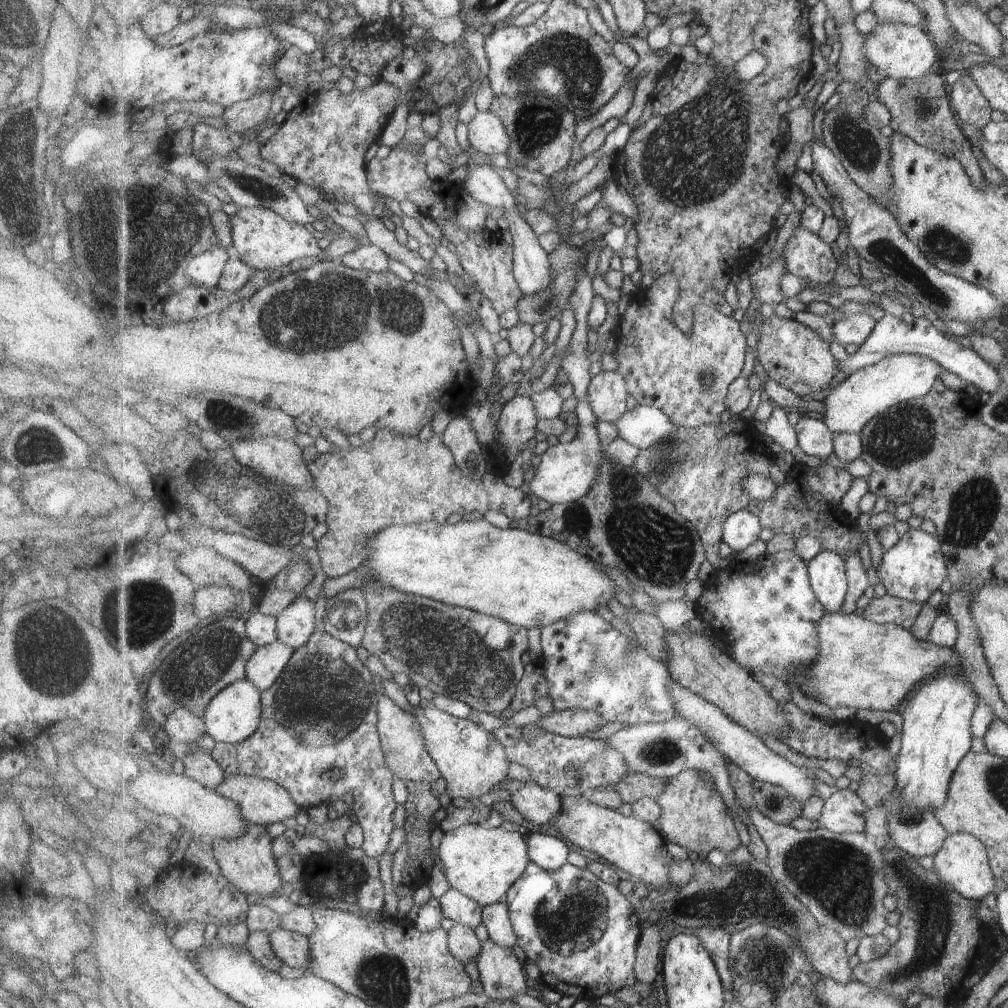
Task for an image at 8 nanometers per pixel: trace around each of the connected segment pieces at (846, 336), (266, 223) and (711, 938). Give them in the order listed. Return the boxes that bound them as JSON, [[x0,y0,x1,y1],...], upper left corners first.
[[833,313,877,347],[232,207,323,271],[687,928,733,991]]

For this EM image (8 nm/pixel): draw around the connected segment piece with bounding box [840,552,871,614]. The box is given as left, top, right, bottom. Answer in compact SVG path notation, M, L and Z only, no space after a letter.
M853 552L853 554L847 556L846 570L850 584L843 609L840 612L843 614L855 614L855 610L858 608L857 600L865 594L865 589L871 586L867 568L865 568L859 552Z

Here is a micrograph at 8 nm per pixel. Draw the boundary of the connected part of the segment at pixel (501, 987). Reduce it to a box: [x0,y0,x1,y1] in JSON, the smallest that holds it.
[477,939,528,1002]

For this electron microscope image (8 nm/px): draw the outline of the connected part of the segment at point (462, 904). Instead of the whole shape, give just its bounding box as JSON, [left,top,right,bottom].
[440,886,484,930]

